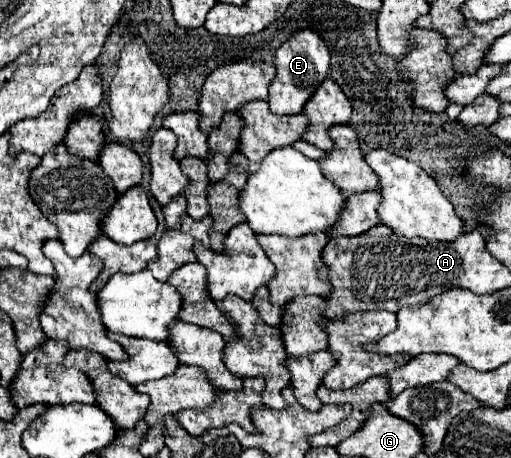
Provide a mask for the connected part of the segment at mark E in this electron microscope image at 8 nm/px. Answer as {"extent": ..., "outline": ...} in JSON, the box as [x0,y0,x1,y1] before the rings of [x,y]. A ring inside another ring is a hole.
{"extent":[268,30,330,114],"outline":[[[300,30],[290,36],[276,50],[276,76],[270,84],[268,104],[274,114],[300,114],[306,100],[312,96],[314,88],[322,84],[330,68],[330,52],[324,40],[312,30]]]}

